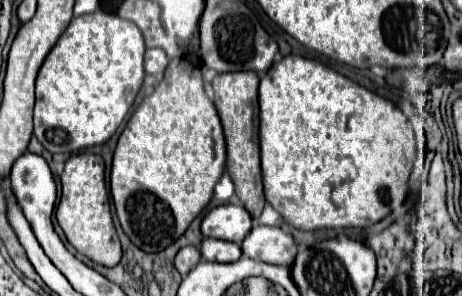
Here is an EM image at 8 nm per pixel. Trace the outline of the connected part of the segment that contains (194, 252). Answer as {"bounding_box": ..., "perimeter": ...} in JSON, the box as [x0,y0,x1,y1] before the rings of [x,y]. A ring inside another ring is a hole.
{"bounding_box":[175,246,201,278],"perimeter":[[[185,246],[179,250],[179,254],[175,256],[175,268],[177,272],[185,278],[187,272],[201,260],[201,252],[195,246]]]}

